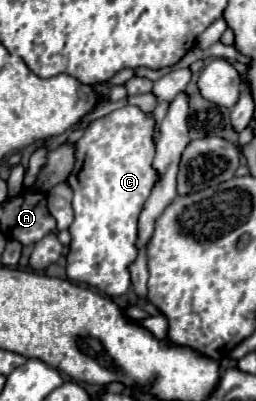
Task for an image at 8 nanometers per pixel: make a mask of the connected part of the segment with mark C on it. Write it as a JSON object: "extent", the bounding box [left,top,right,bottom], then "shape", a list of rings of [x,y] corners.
{"extent":[67,105,159,297],"shape":[[[125,105],[101,119],[95,119],[83,133],[83,137],[73,145],[75,147],[75,167],[67,177],[67,183],[73,191],[73,209],[75,221],[69,227],[73,237],[67,255],[67,277],[75,283],[85,283],[95,287],[107,297],[119,297],[131,287],[129,265],[137,259],[137,237],[139,237],[139,215],[145,201],[151,195],[153,185],[159,179],[159,173],[153,169],[155,155],[155,119],[153,113],[143,113],[135,105]]]}

